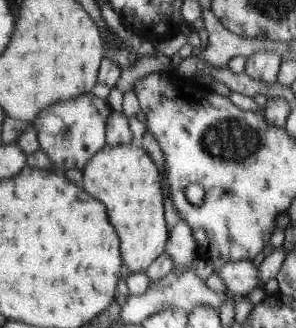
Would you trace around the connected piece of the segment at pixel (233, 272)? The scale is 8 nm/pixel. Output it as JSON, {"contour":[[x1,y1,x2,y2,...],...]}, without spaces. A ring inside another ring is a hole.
{"contour":[[252,260,229,261,219,276,227,282,228,290,233,295,248,294,261,287,261,271,253,265]]}

